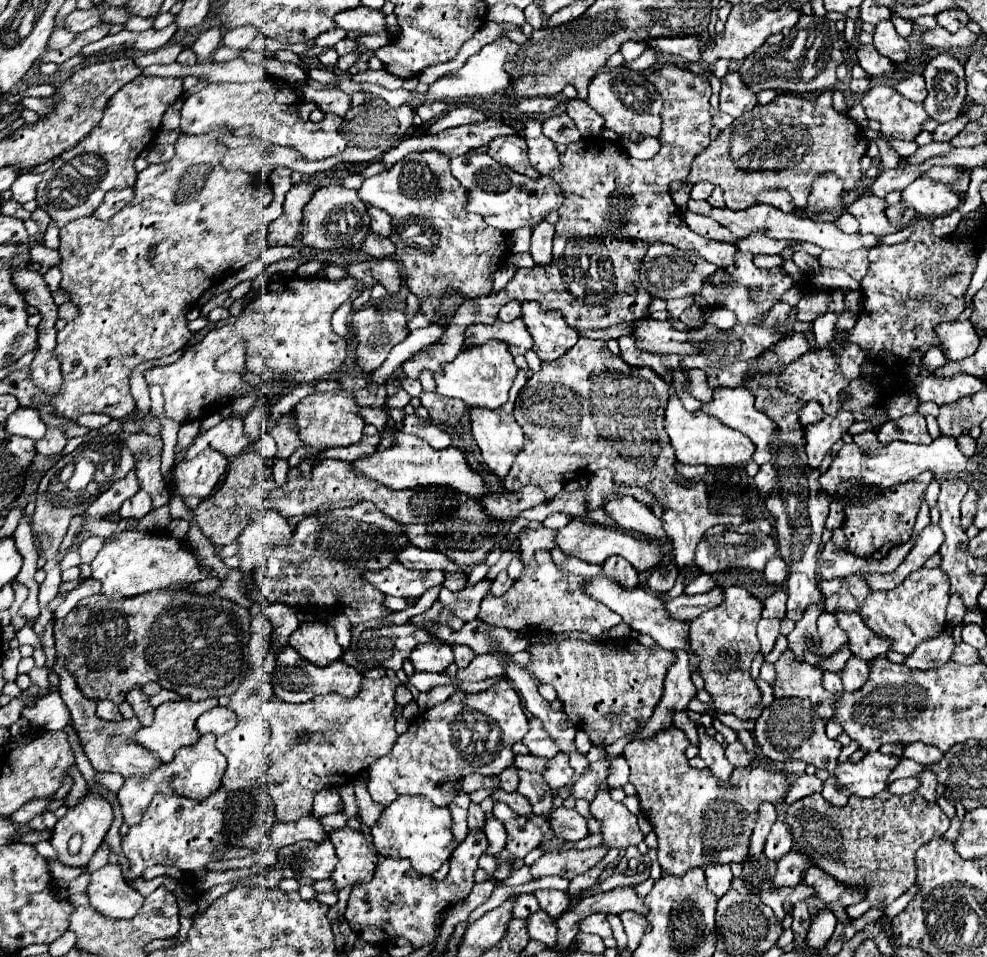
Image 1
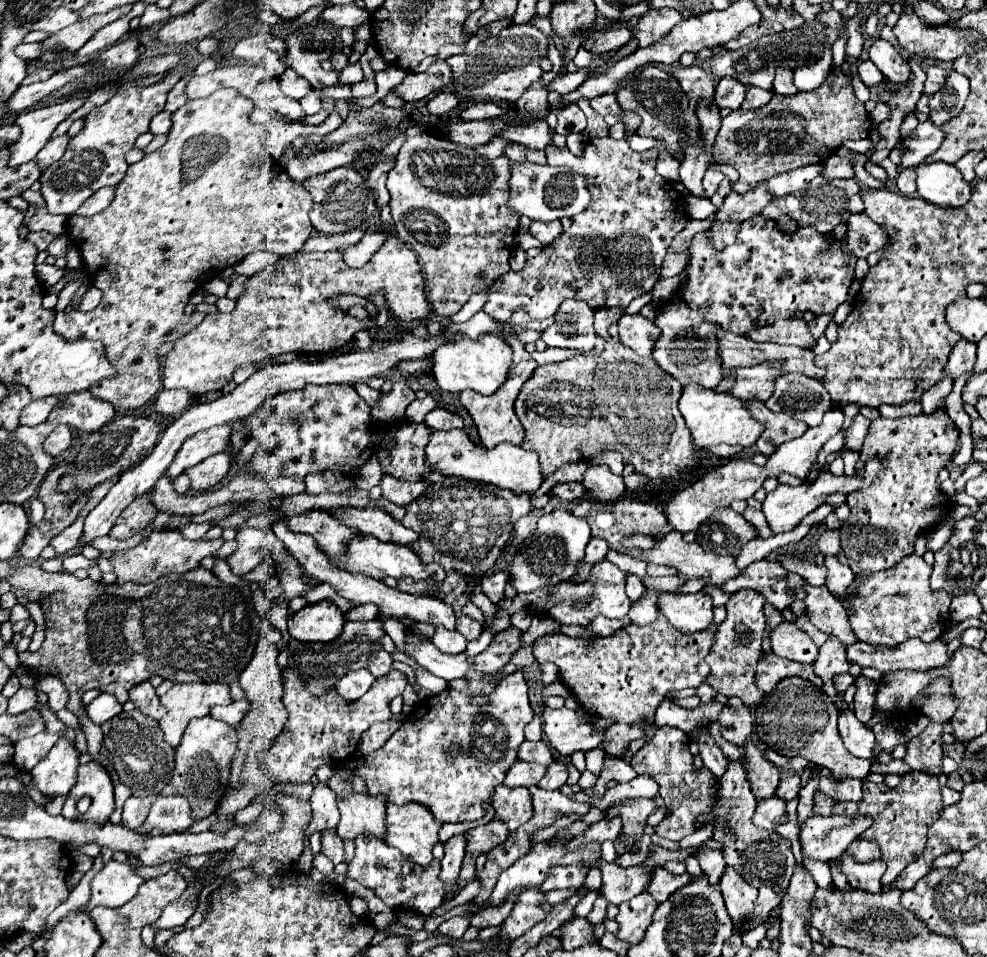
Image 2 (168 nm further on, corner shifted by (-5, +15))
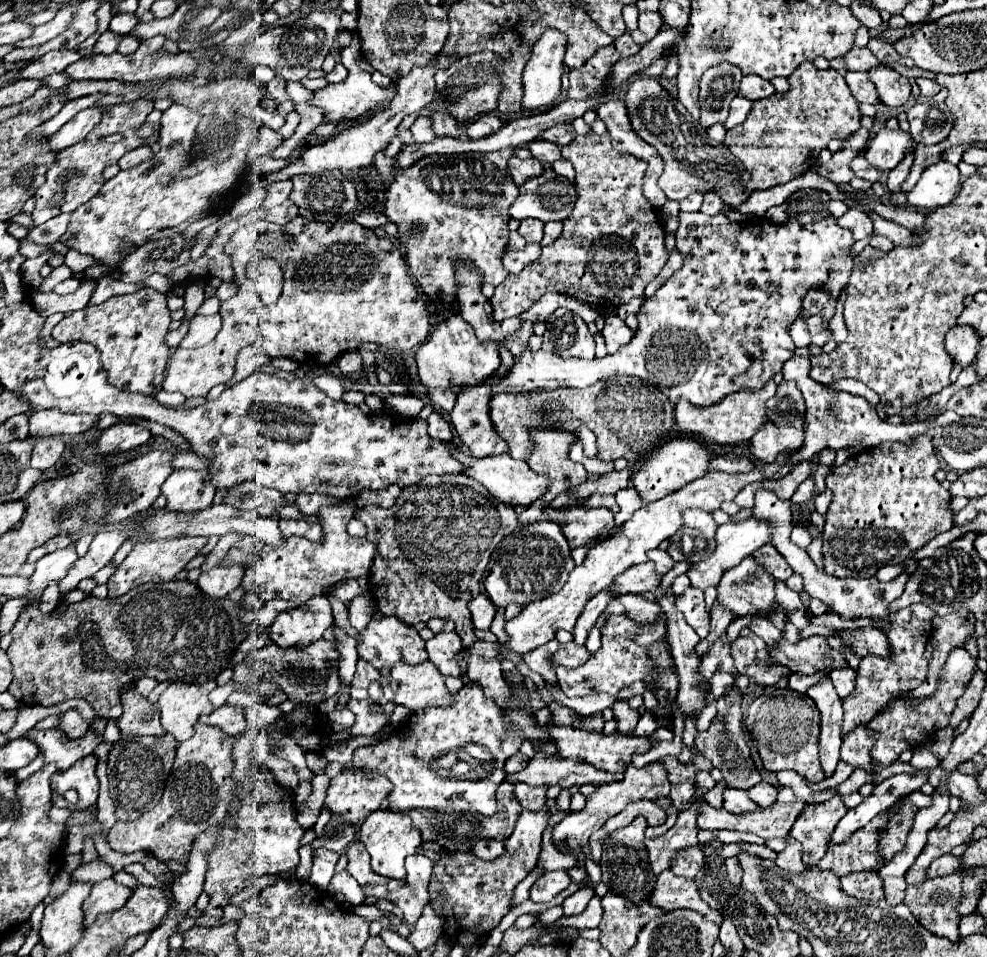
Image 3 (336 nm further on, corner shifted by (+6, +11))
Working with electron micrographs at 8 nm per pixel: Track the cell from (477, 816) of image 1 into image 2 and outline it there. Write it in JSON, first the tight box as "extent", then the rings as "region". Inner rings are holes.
{"extent":[460,819,508,885],"region":[[[492,819],[488,821],[486,825],[482,827],[476,827],[476,829],[470,829],[468,831],[468,845],[466,845],[466,861],[462,865],[462,871],[460,871],[460,885],[466,885],[470,883],[472,879],[476,879],[476,873],[474,873],[474,863],[476,863],[476,857],[484,851],[490,851],[492,847],[496,847],[496,843],[502,843],[506,837],[508,837],[508,827],[504,821],[500,819]]]}

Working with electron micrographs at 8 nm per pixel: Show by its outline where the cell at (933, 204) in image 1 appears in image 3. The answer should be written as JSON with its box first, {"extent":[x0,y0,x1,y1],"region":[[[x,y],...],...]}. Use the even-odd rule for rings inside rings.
{"extent":[907,161,959,211],"region":[[[939,161],[923,171],[919,183],[907,193],[909,205],[919,211],[933,211],[949,205],[959,191],[959,169],[947,161]]]}

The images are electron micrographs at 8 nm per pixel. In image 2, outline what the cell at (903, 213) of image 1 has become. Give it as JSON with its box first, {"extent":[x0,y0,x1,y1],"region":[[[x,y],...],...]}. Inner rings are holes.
{"extent":[896,169,916,195],"region":[[[902,169],[896,177],[896,187],[902,195],[916,195],[916,173],[914,169]]]}

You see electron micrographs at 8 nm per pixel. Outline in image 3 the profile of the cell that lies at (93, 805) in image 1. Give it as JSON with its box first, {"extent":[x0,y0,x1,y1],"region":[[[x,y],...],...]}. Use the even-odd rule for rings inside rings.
{"extent":[51,755,99,811],"region":[[[87,755],[77,765],[71,765],[65,769],[65,773],[53,773],[51,777],[51,789],[53,789],[53,805],[57,807],[69,807],[71,811],[83,811],[97,801],[99,791],[99,779],[97,779],[97,757]],[[77,789],[79,801],[75,805],[65,801],[65,791]]]}

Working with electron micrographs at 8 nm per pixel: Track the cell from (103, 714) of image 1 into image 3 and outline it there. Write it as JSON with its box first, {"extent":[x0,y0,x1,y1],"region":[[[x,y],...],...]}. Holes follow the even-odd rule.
{"extent":[55,709,89,741],"region":[[[69,709],[61,715],[61,721],[55,729],[61,731],[63,737],[69,737],[69,741],[73,741],[73,739],[79,739],[85,735],[85,731],[89,729],[89,723],[79,715],[79,711]]]}

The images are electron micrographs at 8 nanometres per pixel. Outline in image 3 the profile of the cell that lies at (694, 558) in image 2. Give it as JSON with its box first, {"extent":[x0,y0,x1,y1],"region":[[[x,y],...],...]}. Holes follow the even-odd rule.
{"extent":[717,557,775,617],"region":[[[745,557],[735,569],[729,569],[717,585],[719,601],[737,617],[755,613],[767,617],[775,611],[773,581],[773,575],[767,573],[753,557]],[[749,575],[753,575],[753,581],[747,581]]]}

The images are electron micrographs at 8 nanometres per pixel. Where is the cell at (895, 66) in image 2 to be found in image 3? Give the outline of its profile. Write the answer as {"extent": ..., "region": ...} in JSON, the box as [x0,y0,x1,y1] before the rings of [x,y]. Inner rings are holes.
{"extent":[869,67,911,107],"region":[[[889,67],[869,69],[869,75],[879,91],[881,103],[885,103],[889,107],[903,107],[909,103],[911,83],[907,77],[899,75],[897,71],[893,71]]]}

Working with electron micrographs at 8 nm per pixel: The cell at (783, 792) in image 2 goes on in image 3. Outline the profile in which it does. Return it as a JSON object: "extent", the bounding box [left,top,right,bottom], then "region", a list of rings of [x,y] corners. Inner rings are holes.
{"extent":[747,781,777,807],"region":[[[761,781],[761,783],[755,785],[753,789],[749,789],[747,795],[749,795],[749,799],[751,799],[753,803],[757,803],[759,807],[769,807],[769,805],[773,805],[773,801],[775,801],[775,797],[777,797],[777,789],[775,789],[773,785]]]}

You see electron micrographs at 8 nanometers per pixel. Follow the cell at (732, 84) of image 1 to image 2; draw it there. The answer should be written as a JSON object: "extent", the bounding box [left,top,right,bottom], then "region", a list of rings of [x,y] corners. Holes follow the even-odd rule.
{"extent":[742,85,772,109],"region":[[[746,85],[746,99],[742,103],[742,109],[758,109],[760,105],[766,105],[768,99],[772,99],[772,91],[756,89],[754,85]]]}

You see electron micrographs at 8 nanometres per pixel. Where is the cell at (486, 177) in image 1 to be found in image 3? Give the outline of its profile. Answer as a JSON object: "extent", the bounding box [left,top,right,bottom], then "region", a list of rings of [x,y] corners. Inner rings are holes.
{"extent":[509,171,575,223],"region":[[[545,171],[541,177],[521,185],[521,193],[511,205],[509,215],[519,221],[533,217],[543,223],[561,223],[571,215],[575,199],[575,187],[565,177],[559,177],[555,171]]]}

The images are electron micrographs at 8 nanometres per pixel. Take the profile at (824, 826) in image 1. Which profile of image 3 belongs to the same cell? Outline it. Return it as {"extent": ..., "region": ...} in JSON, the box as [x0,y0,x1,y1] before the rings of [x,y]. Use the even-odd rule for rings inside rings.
{"extent":[879,797,917,861],"region":[[[903,797],[903,809],[901,813],[893,815],[887,829],[881,831],[881,843],[879,843],[879,853],[883,857],[883,861],[893,859],[895,853],[899,853],[905,847],[909,829],[913,825],[913,817],[917,813],[917,807],[913,807],[909,803],[907,797]]]}

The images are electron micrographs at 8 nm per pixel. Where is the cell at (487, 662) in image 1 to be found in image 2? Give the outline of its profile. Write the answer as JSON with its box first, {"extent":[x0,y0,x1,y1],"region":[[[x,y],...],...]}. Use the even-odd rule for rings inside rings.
{"extent":[404,635,472,681],"region":[[[406,635],[404,653],[414,657],[426,671],[446,681],[460,679],[464,677],[464,673],[468,673],[468,669],[472,669],[472,661],[468,659],[466,653],[458,655],[440,653],[428,639],[420,639],[416,635]]]}

